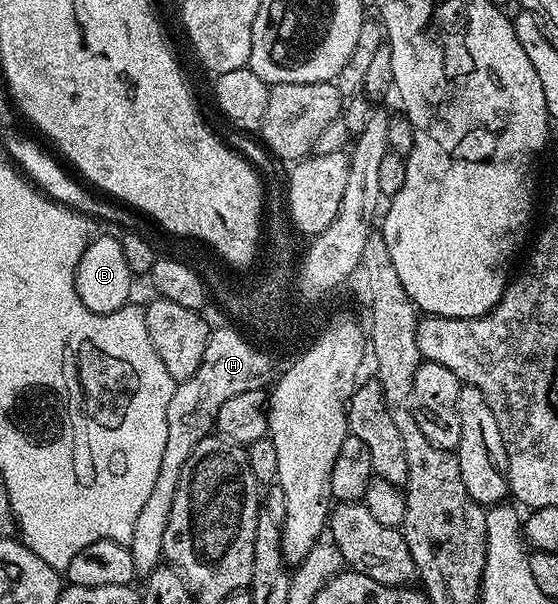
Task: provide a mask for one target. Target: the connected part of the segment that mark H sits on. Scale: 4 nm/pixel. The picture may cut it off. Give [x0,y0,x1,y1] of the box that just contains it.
[130,328,273,575]

